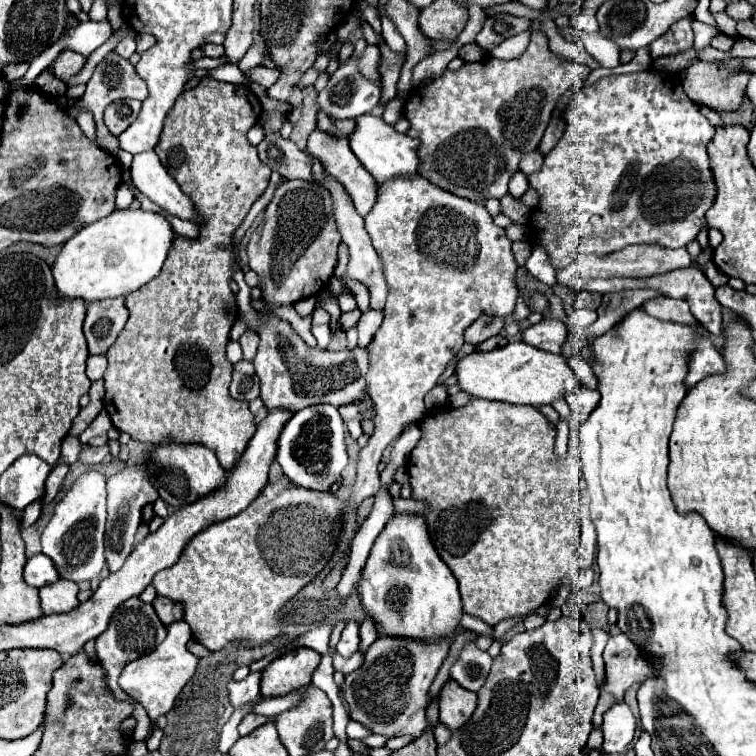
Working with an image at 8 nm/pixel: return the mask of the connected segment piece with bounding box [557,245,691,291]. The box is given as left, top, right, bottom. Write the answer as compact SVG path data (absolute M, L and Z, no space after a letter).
M629 245L621 251L609 253L609 255L579 255L569 267L557 271L557 285L569 287L571 291L579 291L587 285L589 279L613 279L613 277L631 277L631 279L641 279L641 277L651 277L657 273L667 273L673 269L689 267L691 259L685 247L681 249L665 249L659 245Z

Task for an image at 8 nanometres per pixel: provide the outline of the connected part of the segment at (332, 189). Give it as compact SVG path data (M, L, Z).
M327 175L327 185L325 187L333 195L337 227L339 227L339 231L343 235L343 241L349 245L349 251L351 251L351 259L349 259L349 267L347 267L347 277L351 277L351 279L361 281L363 285L367 285L367 289L371 293L371 303L369 303L371 309L383 309L385 299L387 299L387 283L385 283L385 275L383 275L383 263L381 263L377 251L373 251L371 239L369 239L369 235L367 235L367 231L363 227L363 217L357 215L349 193L343 191L343 187L341 187L341 183L337 179L333 179L331 175Z

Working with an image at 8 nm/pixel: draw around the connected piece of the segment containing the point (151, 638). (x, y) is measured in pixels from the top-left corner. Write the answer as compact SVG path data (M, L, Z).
M131 597L131 599L127 599L127 601L115 611L115 615L113 615L113 619L111 619L107 631L101 633L101 635L97 637L97 643L95 643L97 659L99 659L101 667L105 669L107 683L109 683L113 695L119 700L133 703L135 707L132 715L137 721L136 727L132 733L134 741L145 740L150 726L150 718L140 703L137 703L133 698L127 697L127 695L121 691L117 679L119 679L119 675L121 675L121 671L123 671L123 667L125 667L127 663L139 659L141 655L147 655L149 651L153 651L153 649L165 639L165 633L167 633L167 631L165 631L165 625L159 621L159 617L155 615L153 607L141 603L137 597Z

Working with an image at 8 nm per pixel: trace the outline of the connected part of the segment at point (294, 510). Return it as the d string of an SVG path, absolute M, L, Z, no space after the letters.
M285 475L279 477L277 481L271 481L271 479L269 479L267 485L259 491L257 499L253 499L253 503L251 503L245 511L241 511L237 517L229 517L229 519L225 519L225 521L213 523L213 525L209 525L207 529L203 529L201 533L197 533L197 535L185 545L185 549L183 549L183 553L181 553L181 557L179 557L179 563L173 565L173 567L169 567L169 569L165 569L165 571L159 571L159 573L153 577L153 587L157 589L157 595L169 597L169 599L173 599L173 601L177 601L177 603L183 605L183 619L185 619L185 623L189 623L193 637L195 637L201 645L205 645L207 649L211 649L211 651L221 651L221 649L227 647L227 643L231 643L231 641L239 641L243 647L257 647L257 645L261 645L261 643L267 643L267 641L271 641L273 637L277 637L277 635L281 633L279 611L281 611L305 585L309 585L309 583L327 567L329 559L333 557L333 553L335 553L335 549L337 549L337 541L339 541L339 537L341 537L341 531L343 531L343 519L341 519L341 517L343 517L345 507L347 507L347 501L339 499L339 497L337 497L335 493L331 493L331 491L313 491L313 489L299 487L299 485L291 483Z

